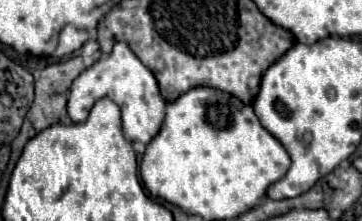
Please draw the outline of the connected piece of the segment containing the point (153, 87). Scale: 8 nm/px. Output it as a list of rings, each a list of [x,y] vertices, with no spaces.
[[[117,43],[109,57],[99,59],[73,81],[67,103],[67,113],[71,121],[83,123],[89,117],[91,105],[101,97],[109,97],[119,105],[123,117],[123,135],[127,141],[141,141],[147,145],[159,133],[165,117],[165,101],[159,95],[157,79],[125,43]]]

